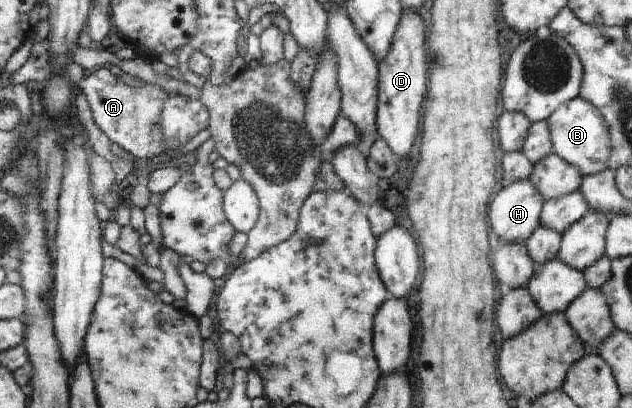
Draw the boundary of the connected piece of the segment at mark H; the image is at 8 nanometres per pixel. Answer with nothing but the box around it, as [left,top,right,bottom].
[490,179,543,243]

